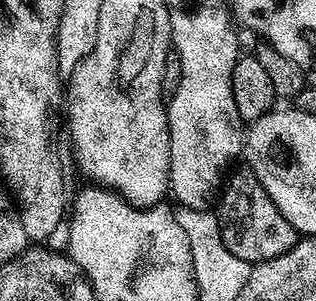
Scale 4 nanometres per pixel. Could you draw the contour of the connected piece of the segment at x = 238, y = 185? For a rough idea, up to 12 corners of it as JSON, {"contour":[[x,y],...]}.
{"contour":[[246,165],[216,214],[223,243],[252,264],[300,240]]}

